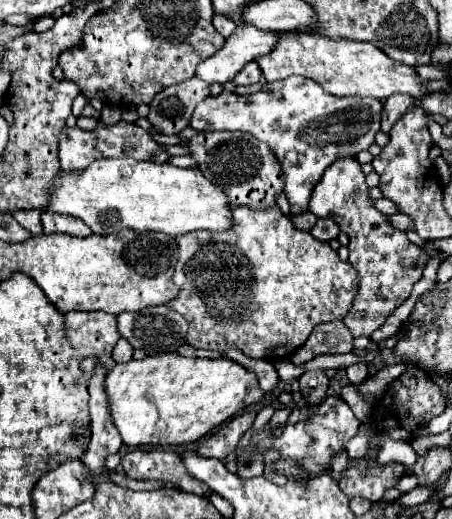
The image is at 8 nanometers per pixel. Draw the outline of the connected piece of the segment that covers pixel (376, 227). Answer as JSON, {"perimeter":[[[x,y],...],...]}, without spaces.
{"perimeter":[[[339,158],[329,170],[325,170],[311,194],[309,210],[319,218],[335,220],[349,236],[348,261],[359,272],[359,292],[343,322],[355,338],[371,338],[371,334],[383,326],[387,316],[409,298],[413,284],[419,282],[423,268],[427,266],[427,252],[421,246],[411,244],[405,232],[393,228],[387,222],[387,216],[373,208],[367,194],[365,174],[361,172],[357,158]]]}

